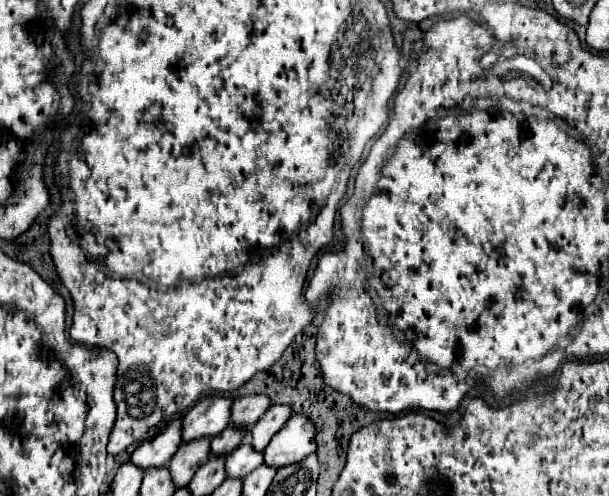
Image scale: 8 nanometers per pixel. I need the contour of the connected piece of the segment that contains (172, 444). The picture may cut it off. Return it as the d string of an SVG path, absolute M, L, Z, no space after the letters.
M177 417L171 423L165 425L161 433L157 433L153 439L143 441L131 455L131 461L135 465L147 467L161 467L167 465L169 459L175 455L175 451L181 445L181 433L183 433L183 419Z

